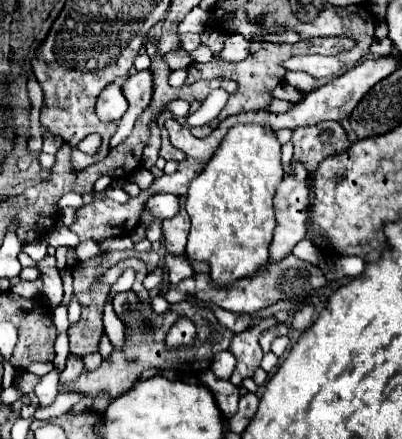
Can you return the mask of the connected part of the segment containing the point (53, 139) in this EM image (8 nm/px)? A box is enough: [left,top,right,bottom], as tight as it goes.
[41,124,64,155]

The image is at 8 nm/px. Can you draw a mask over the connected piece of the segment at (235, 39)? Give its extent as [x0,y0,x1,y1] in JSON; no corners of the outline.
[214,33,248,61]

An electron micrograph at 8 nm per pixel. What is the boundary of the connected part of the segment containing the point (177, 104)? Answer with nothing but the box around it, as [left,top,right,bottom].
[162,99,189,117]

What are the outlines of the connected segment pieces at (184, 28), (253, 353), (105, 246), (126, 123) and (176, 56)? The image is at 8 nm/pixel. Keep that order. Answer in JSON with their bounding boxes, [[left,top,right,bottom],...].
[[178,7,208,35],[230,317,278,385],[98,237,134,253],[110,69,154,149],[164,43,192,71]]

